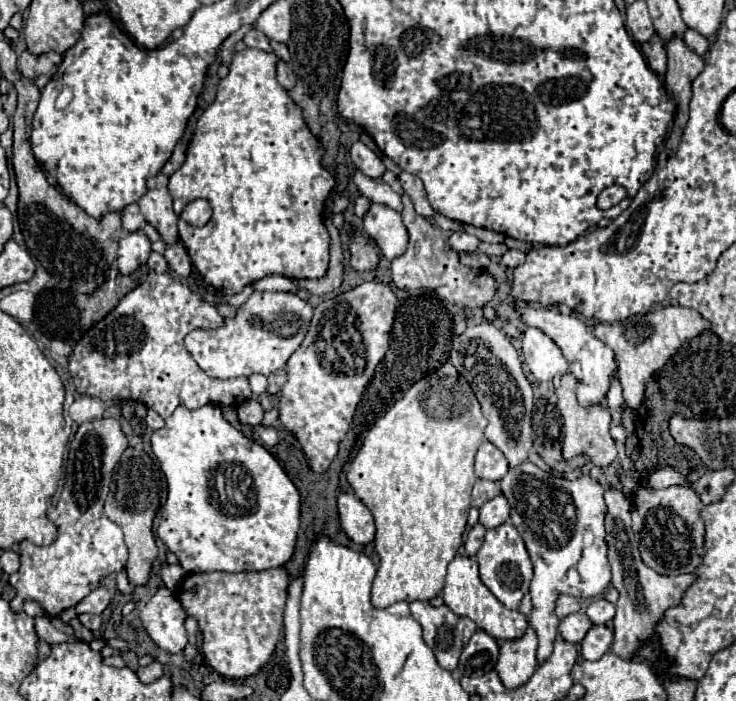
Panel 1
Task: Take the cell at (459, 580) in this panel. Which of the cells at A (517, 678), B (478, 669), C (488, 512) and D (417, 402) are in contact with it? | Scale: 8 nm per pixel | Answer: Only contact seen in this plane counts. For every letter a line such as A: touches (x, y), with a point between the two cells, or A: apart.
A: touches (516, 637)
B: touches (489, 634)
C: apart
D: touches (446, 573)

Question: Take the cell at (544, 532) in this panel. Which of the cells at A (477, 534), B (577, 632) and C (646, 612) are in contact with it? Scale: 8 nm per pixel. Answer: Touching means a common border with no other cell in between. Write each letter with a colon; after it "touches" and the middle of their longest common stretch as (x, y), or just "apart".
A: apart
B: touches (557, 628)
C: touches (604, 537)

